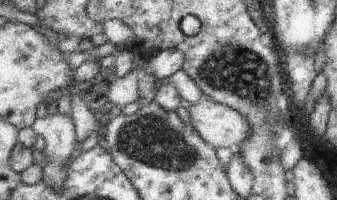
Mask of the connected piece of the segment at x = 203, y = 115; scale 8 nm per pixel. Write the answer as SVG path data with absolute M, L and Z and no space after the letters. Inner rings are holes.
M207 98L201 103L191 105L188 110L191 115L191 125L212 145L217 147L227 147L233 153L238 151L238 145L248 139L251 126L246 117L241 112L220 104L211 98Z

